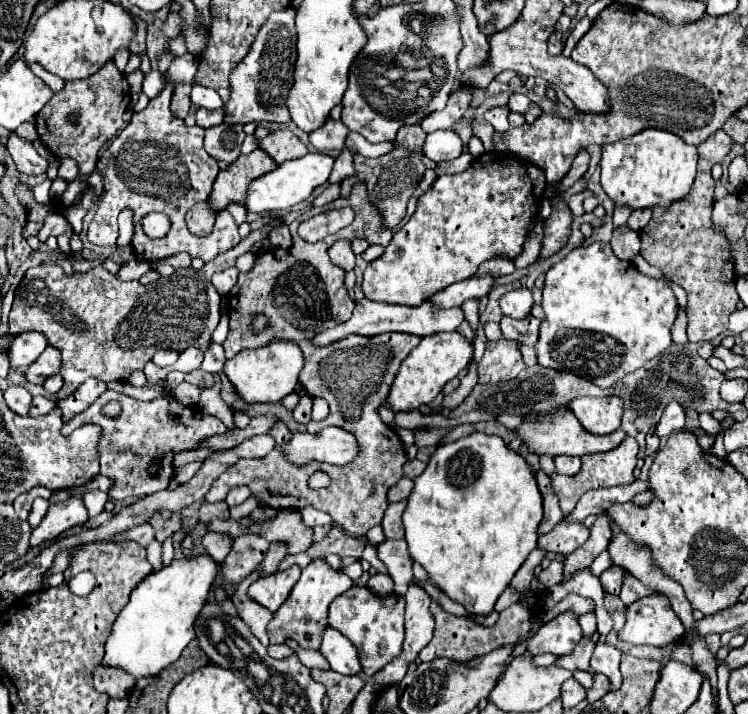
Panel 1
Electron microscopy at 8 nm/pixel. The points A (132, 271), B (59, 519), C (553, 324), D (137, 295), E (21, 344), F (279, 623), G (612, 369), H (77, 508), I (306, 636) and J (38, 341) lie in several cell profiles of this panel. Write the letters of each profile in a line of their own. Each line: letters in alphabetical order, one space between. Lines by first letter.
A
B H
C G
D
E J
F I

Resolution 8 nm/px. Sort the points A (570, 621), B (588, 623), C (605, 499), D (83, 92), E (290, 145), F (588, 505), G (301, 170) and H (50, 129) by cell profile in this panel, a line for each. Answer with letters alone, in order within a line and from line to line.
A
B
C F
D H
E
G

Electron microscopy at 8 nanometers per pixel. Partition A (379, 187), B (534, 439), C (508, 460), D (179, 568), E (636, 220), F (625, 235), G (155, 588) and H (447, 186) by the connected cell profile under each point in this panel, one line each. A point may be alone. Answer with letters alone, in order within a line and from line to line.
A
B
C
D G
E
F
H

